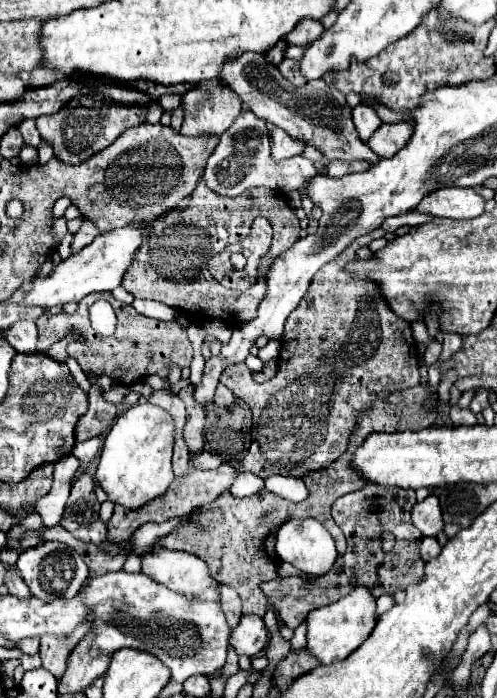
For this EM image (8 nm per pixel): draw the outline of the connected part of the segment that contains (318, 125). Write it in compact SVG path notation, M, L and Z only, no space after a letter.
M244 52L240 56L230 56L218 76L234 94L242 98L242 102L262 120L272 122L284 130L288 130L294 138L304 140L306 144L316 146L326 154L326 158L338 160L366 160L378 162L378 156L358 138L358 132L352 124L352 110L344 100L344 94L336 88L326 86L324 80L308 82L304 88L294 88L278 68L266 60L264 54Z

